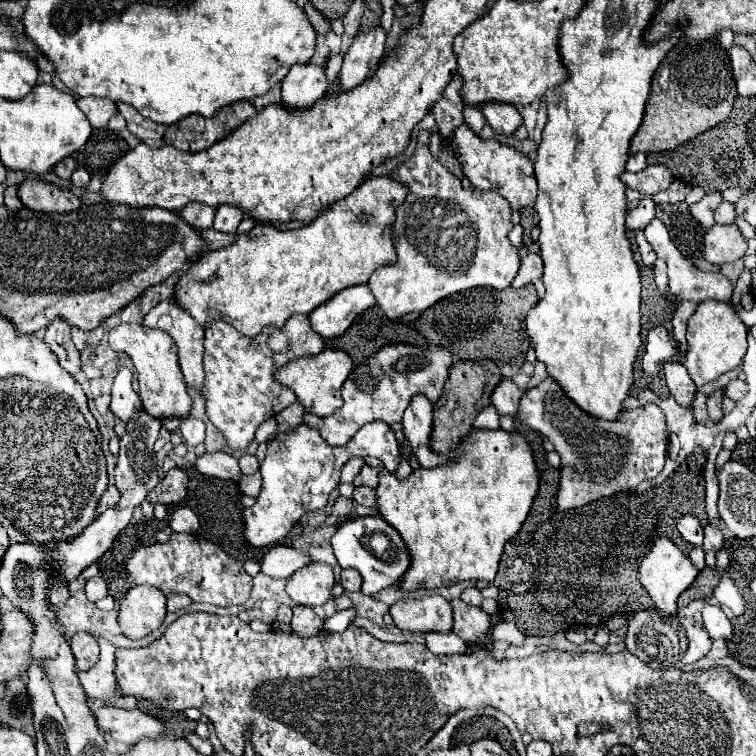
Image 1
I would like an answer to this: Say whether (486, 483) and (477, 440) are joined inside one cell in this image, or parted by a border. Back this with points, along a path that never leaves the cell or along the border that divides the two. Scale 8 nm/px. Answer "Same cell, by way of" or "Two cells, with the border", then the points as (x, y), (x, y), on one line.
Same cell, by way of (485, 462)

